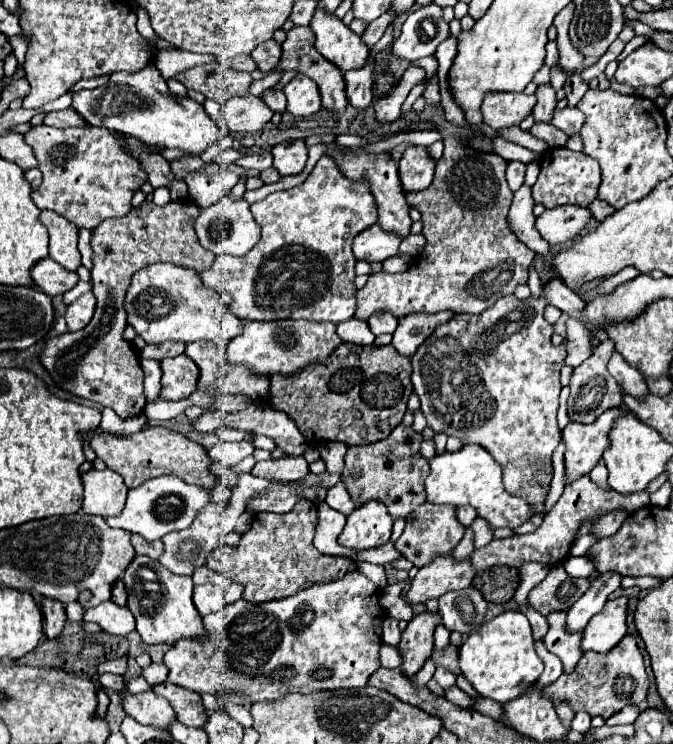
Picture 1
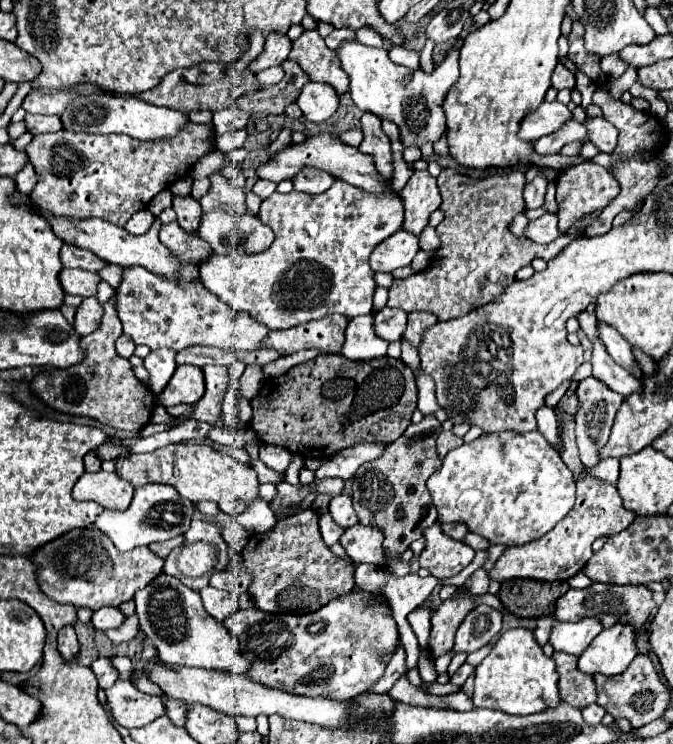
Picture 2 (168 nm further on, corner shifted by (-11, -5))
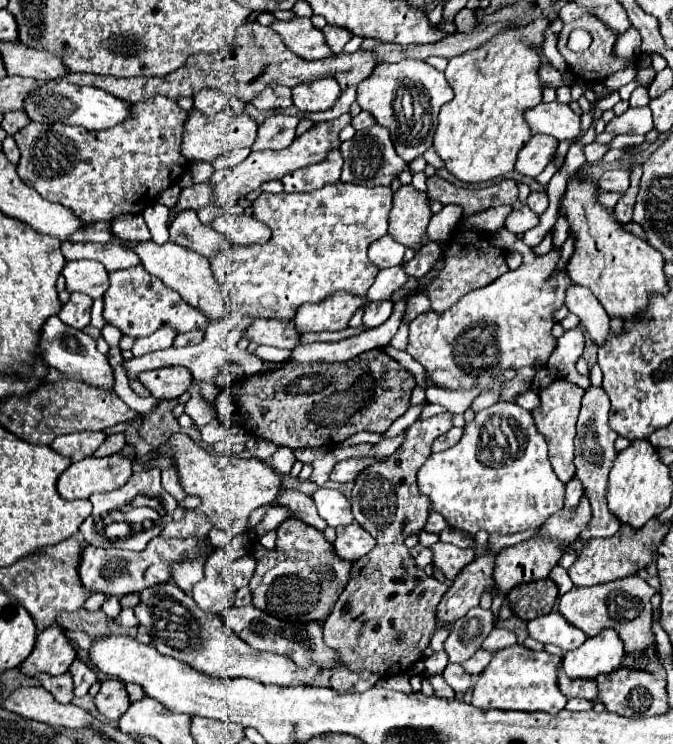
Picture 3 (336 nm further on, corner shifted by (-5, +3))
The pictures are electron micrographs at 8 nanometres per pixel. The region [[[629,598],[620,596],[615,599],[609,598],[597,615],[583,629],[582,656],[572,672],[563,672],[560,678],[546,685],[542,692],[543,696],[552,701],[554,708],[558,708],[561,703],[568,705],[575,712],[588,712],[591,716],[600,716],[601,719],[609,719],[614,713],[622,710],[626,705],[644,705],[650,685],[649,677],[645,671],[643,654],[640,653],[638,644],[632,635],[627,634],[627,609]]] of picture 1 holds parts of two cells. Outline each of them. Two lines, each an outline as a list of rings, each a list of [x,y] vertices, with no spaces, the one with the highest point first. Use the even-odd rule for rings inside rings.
[[[620,596],[609,598],[597,615],[583,629],[582,652],[596,651],[605,653],[610,651],[627,634],[627,609],[629,598]]]
[[[626,634],[610,651],[583,652],[572,672],[563,672],[560,678],[543,688],[543,696],[552,701],[554,708],[558,708],[561,703],[568,703],[575,712],[588,712],[604,720],[626,705],[644,705],[650,680],[645,671],[643,654],[638,648],[635,638]]]

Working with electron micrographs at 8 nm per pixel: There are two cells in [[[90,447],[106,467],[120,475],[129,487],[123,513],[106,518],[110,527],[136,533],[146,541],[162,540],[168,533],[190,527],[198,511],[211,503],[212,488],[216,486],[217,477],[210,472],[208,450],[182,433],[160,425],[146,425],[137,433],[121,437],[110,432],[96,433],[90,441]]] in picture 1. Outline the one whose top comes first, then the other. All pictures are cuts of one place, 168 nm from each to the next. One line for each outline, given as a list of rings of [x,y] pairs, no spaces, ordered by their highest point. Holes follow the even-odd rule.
[[[146,425],[131,435],[117,436],[110,432],[96,433],[90,441],[90,447],[106,467],[124,480],[129,488],[162,475],[174,475],[190,484],[206,489],[216,486],[217,477],[210,472],[211,459],[208,450],[182,433],[160,425]]]
[[[162,475],[129,488],[123,513],[108,517],[106,521],[110,527],[136,533],[146,541],[162,540],[168,533],[190,527],[198,511],[211,503],[211,496],[212,489],[190,484],[174,475]]]

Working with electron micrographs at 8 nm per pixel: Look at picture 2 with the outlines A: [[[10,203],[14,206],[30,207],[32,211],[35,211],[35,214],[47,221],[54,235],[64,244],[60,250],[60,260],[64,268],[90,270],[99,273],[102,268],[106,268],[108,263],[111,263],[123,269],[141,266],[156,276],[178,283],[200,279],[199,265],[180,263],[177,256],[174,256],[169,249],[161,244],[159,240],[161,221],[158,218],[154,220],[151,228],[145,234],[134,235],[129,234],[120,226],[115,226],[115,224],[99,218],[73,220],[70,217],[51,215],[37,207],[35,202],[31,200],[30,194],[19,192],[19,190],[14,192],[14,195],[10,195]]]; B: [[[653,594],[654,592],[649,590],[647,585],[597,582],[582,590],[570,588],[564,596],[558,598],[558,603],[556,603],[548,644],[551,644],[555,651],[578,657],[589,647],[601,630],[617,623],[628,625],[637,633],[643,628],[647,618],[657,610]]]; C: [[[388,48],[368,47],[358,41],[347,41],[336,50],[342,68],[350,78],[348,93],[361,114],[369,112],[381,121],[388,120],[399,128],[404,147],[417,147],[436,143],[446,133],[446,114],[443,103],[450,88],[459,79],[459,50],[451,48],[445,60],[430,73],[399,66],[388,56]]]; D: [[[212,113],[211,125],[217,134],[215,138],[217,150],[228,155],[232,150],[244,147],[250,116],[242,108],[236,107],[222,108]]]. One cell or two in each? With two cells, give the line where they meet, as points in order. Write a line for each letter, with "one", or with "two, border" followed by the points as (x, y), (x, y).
A: two, border (64, 245), (69, 244), (79, 248), (82, 247), (108, 262)
B: two, border (554, 619), (576, 621), (593, 616), (603, 629)
C: one
D: two, border (245, 129), (235, 129), (220, 134), (217, 137)

